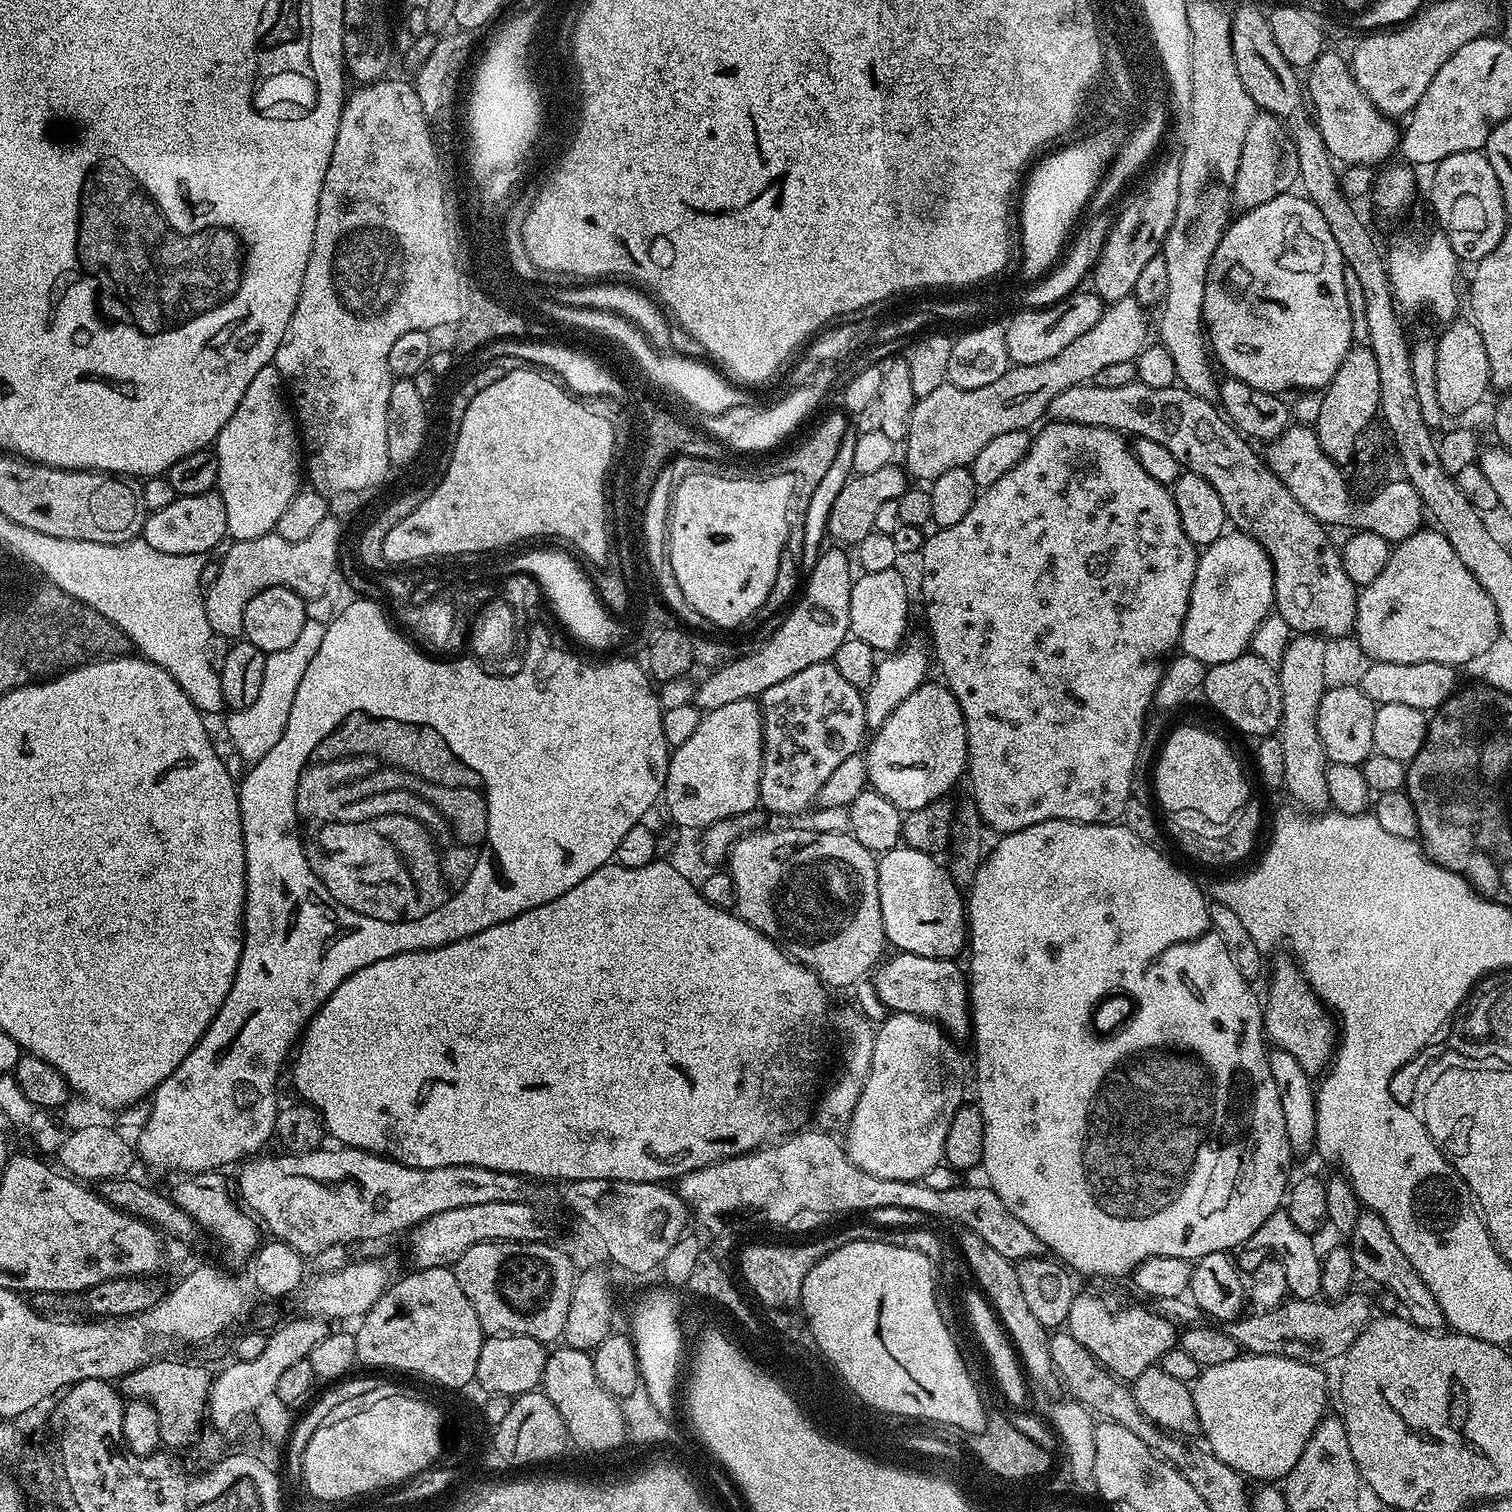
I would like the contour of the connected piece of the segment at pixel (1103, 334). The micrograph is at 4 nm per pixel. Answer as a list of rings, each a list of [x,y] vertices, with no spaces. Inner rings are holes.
[[[1131,294],[1120,301],[1109,303],[1104,309],[1102,318],[1098,319],[1086,334],[1075,338],[1070,346],[1062,346],[1062,350],[1058,350],[1054,358],[1009,367],[1008,372],[1002,374],[1002,378],[990,382],[990,386],[978,386],[978,390],[966,390],[946,382],[938,386],[938,390],[919,397],[912,411],[908,435],[902,444],[904,447],[902,464],[909,477],[916,479],[917,476],[920,480],[931,482],[946,474],[946,470],[971,466],[974,458],[978,458],[978,450],[982,450],[986,442],[999,438],[1002,434],[1010,434],[1010,430],[1022,432],[1031,429],[1031,424],[1038,423],[1042,418],[1044,420],[1050,402],[1053,402],[1062,391],[1070,390],[1075,384],[1095,381],[1097,374],[1106,366],[1118,366],[1118,362],[1136,360],[1145,349],[1144,339],[1148,336],[1148,316],[1144,312],[1147,312],[1145,305]]]

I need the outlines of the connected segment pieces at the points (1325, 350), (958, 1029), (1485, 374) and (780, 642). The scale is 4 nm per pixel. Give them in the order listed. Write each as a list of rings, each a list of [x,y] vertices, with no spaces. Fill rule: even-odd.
[[[1285,194],[1285,195],[1283,195],[1283,196],[1279,196],[1279,197],[1278,197],[1278,198],[1270,198],[1270,202],[1262,202],[1262,206],[1258,206],[1258,207],[1257,207],[1257,208],[1249,208],[1249,209],[1247,209],[1247,210],[1244,210],[1244,211],[1241,211],[1241,212],[1240,212],[1240,213],[1239,213],[1239,215],[1240,215],[1240,217],[1238,217],[1238,218],[1237,218],[1237,220],[1236,220],[1236,217],[1235,217],[1235,219],[1233,219],[1233,220],[1232,220],[1232,221],[1231,221],[1231,223],[1229,223],[1229,225],[1228,225],[1228,227],[1227,227],[1227,228],[1225,228],[1225,230],[1224,230],[1224,233],[1223,233],[1223,234],[1222,234],[1222,238],[1221,238],[1221,239],[1220,239],[1220,241],[1219,241],[1219,242],[1218,242],[1218,250],[1214,250],[1214,254],[1213,254],[1213,255],[1212,255],[1212,261],[1211,261],[1211,262],[1209,262],[1209,263],[1208,263],[1208,273],[1207,273],[1207,274],[1206,274],[1206,282],[1205,282],[1205,283],[1204,283],[1204,319],[1203,319],[1203,321],[1202,321],[1202,323],[1203,323],[1203,325],[1204,325],[1204,327],[1205,327],[1205,329],[1206,329],[1206,340],[1207,340],[1207,343],[1208,343],[1208,344],[1209,344],[1209,345],[1210,345],[1210,348],[1211,348],[1211,351],[1212,351],[1212,352],[1213,352],[1213,353],[1214,353],[1214,356],[1215,356],[1215,359],[1216,359],[1216,360],[1217,360],[1217,361],[1218,361],[1218,364],[1219,364],[1219,360],[1218,360],[1218,359],[1220,359],[1220,364],[1221,364],[1221,366],[1222,366],[1222,367],[1224,367],[1224,368],[1225,368],[1225,369],[1224,369],[1224,370],[1223,370],[1223,371],[1224,371],[1224,372],[1225,372],[1225,373],[1227,373],[1227,375],[1230,375],[1230,376],[1232,376],[1232,377],[1233,377],[1233,378],[1235,378],[1235,380],[1241,380],[1241,381],[1242,381],[1242,382],[1246,382],[1246,386],[1254,386],[1254,387],[1255,387],[1255,388],[1257,388],[1257,389],[1258,389],[1258,390],[1266,390],[1266,391],[1267,391],[1267,392],[1275,392],[1275,393],[1277,393],[1277,394],[1285,394],[1285,393],[1284,393],[1284,392],[1288,392],[1288,391],[1290,391],[1290,390],[1291,390],[1291,388],[1317,388],[1317,390],[1323,390],[1323,389],[1325,389],[1325,388],[1327,388],[1327,386],[1328,386],[1328,384],[1329,384],[1329,382],[1331,382],[1331,381],[1332,381],[1332,379],[1333,379],[1333,378],[1334,378],[1334,374],[1338,374],[1338,366],[1342,366],[1342,358],[1346,358],[1346,354],[1347,354],[1347,353],[1348,353],[1348,351],[1349,351],[1349,350],[1350,350],[1350,349],[1352,349],[1352,347],[1354,347],[1354,337],[1353,337],[1353,335],[1352,335],[1352,311],[1351,311],[1351,310],[1350,310],[1350,302],[1349,302],[1349,301],[1348,301],[1348,295],[1347,295],[1347,294],[1346,294],[1346,278],[1345,278],[1345,277],[1344,277],[1344,273],[1345,273],[1345,271],[1346,271],[1346,265],[1345,265],[1345,263],[1344,263],[1344,255],[1343,255],[1343,254],[1342,254],[1342,250],[1338,250],[1338,242],[1334,242],[1334,234],[1330,234],[1330,226],[1326,226],[1326,218],[1322,218],[1322,210],[1318,210],[1318,206],[1314,206],[1314,202],[1313,202],[1313,201],[1312,201],[1312,200],[1309,200],[1309,199],[1308,199],[1308,197],[1307,197],[1307,196],[1305,196],[1305,195],[1303,195],[1303,194]]]
[[[901,951],[892,955],[896,956],[890,957],[891,955],[889,955],[875,969],[876,988],[874,988],[874,994],[878,998],[882,998],[882,1002],[892,1012],[914,1014],[927,1020],[933,1020],[938,1027],[943,1028],[948,1033],[949,1037],[957,1038],[956,1036],[964,1035],[967,1037],[972,1030],[972,1017],[970,1015],[970,980],[965,969],[961,965],[959,968],[955,959],[926,958],[922,954]]]
[[[1460,319],[1451,321],[1436,340],[1438,404],[1448,416],[1462,416],[1468,408],[1483,399],[1490,388],[1488,354],[1481,332],[1473,321]]]
[[[828,546],[828,549],[817,558],[816,565],[813,566],[812,573],[808,576],[808,581],[806,581],[806,576],[798,599],[791,605],[791,608],[793,607],[792,613],[790,613],[790,608],[787,615],[783,617],[785,620],[773,630],[772,637],[757,652],[752,652],[749,656],[737,655],[736,659],[724,668],[711,669],[705,675],[708,677],[701,684],[699,682],[695,685],[694,703],[701,713],[713,712],[718,710],[718,706],[727,706],[729,702],[742,702],[743,700],[759,698],[766,690],[770,690],[770,686],[775,686],[777,682],[783,682],[785,678],[798,674],[798,670],[806,670],[806,666],[831,661],[838,646],[842,646],[842,642],[849,639],[850,636],[850,590],[854,576],[853,573],[848,573],[850,556],[849,553],[847,556],[844,552],[847,551],[843,547]]]

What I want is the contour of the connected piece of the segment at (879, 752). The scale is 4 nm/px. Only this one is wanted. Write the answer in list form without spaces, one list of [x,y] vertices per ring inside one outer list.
[[[920,684],[918,690],[903,700],[886,722],[871,733],[863,758],[871,791],[894,802],[901,813],[925,808],[930,802],[947,797],[968,767],[968,731],[964,715],[947,684]]]

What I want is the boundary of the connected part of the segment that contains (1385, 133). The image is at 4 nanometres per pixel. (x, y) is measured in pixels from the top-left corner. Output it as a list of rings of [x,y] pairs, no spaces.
[[[1316,70],[1309,71],[1307,76],[1306,92],[1314,109],[1314,122],[1322,134],[1322,142],[1326,142],[1326,150],[1331,154],[1333,161],[1344,166],[1377,166],[1376,164],[1382,163],[1391,152],[1397,151],[1402,135],[1401,129],[1395,128],[1392,125],[1395,123],[1377,110],[1367,94],[1354,86],[1351,75],[1328,76],[1321,84]]]

